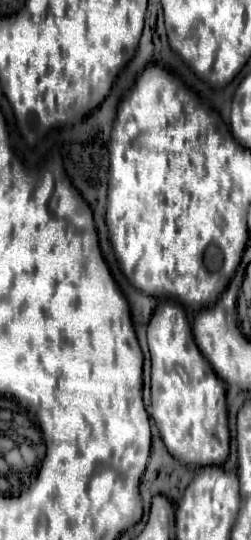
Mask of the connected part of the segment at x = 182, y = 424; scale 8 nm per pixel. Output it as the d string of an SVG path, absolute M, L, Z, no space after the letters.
M160 302L148 324L152 356L152 418L166 450L186 466L222 466L228 458L228 414L224 382L198 354L186 312L176 302Z

